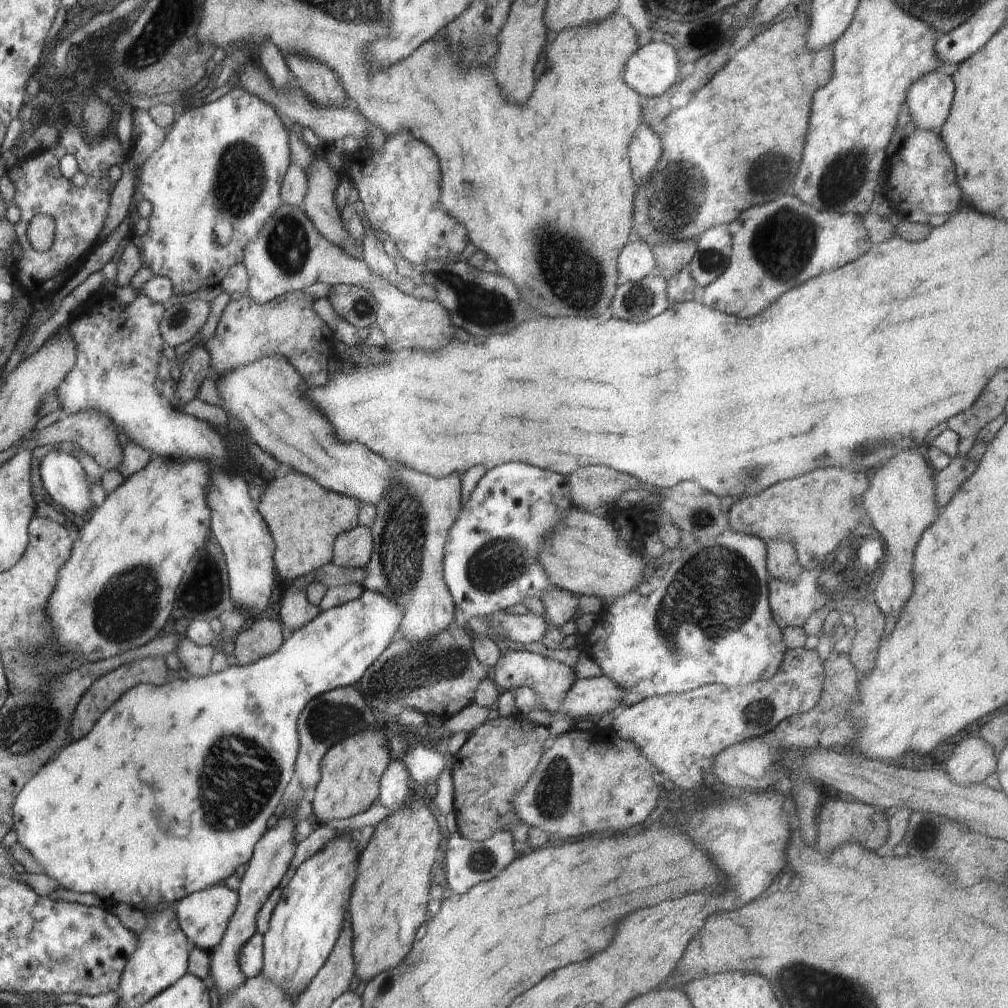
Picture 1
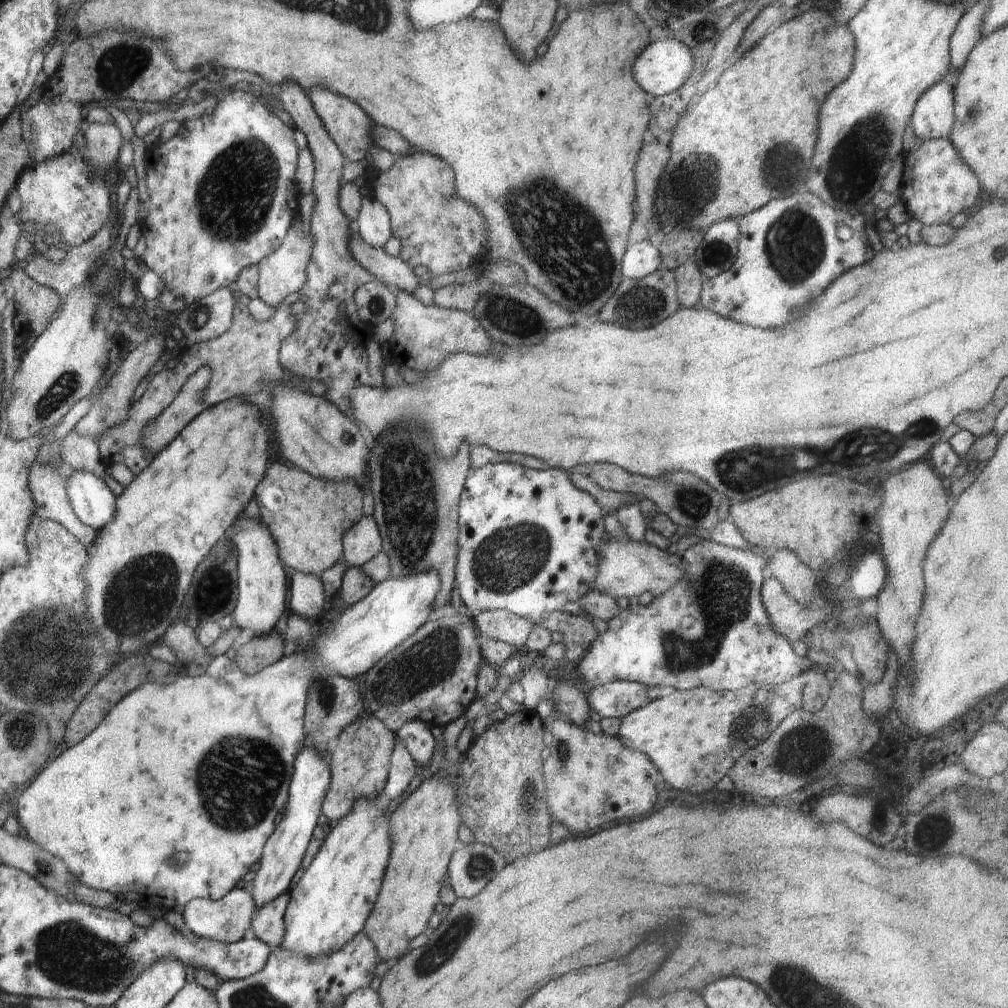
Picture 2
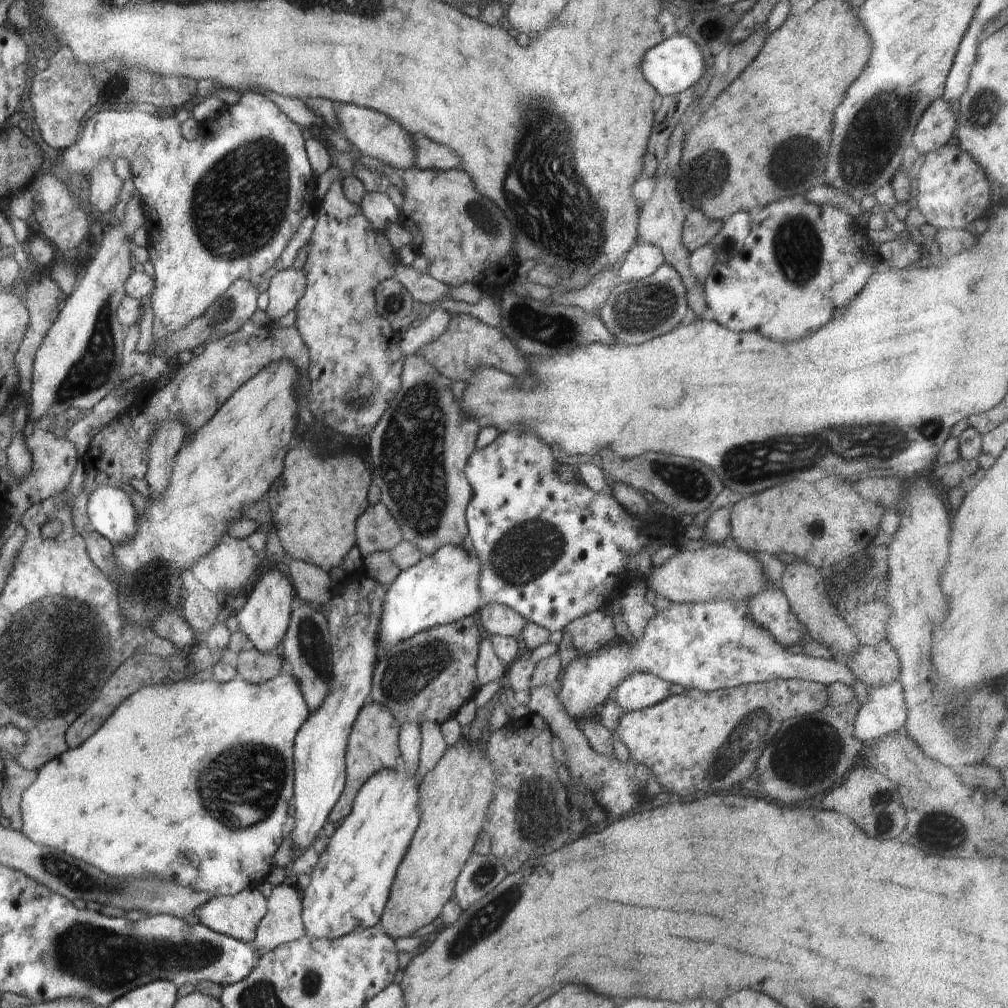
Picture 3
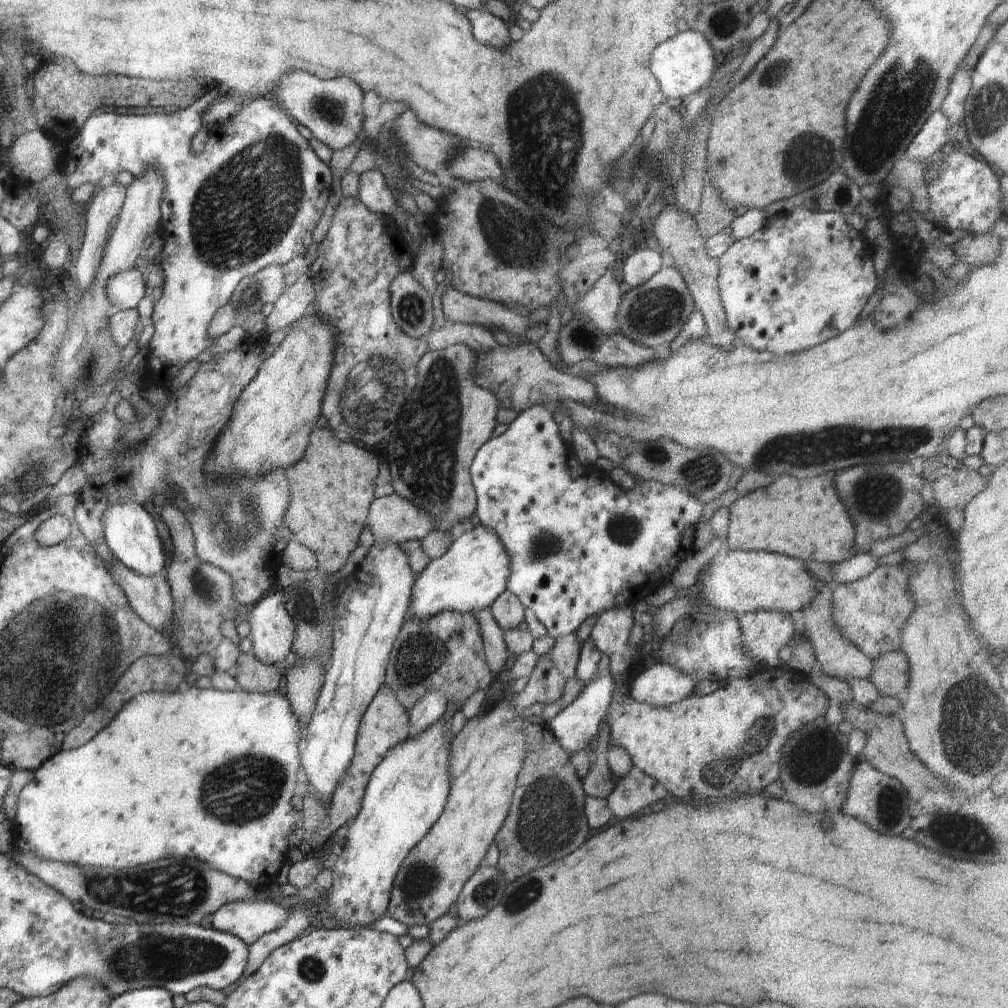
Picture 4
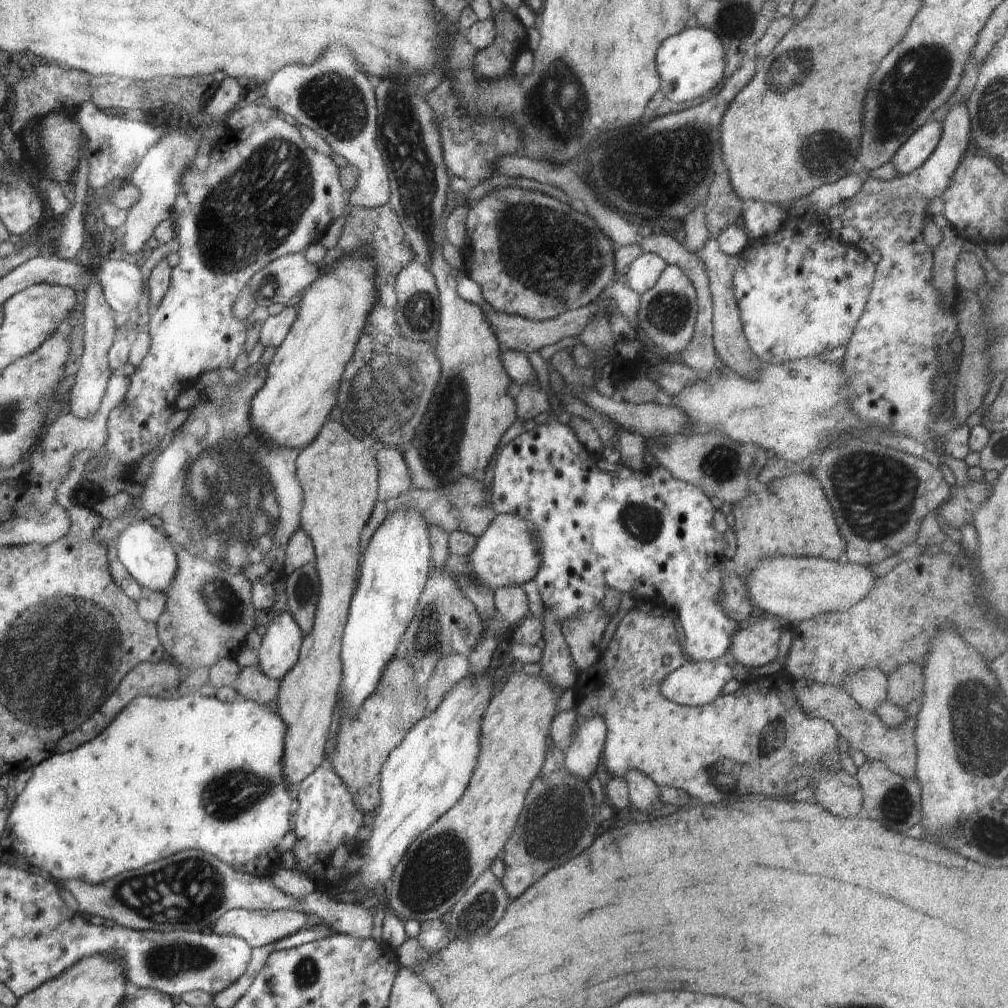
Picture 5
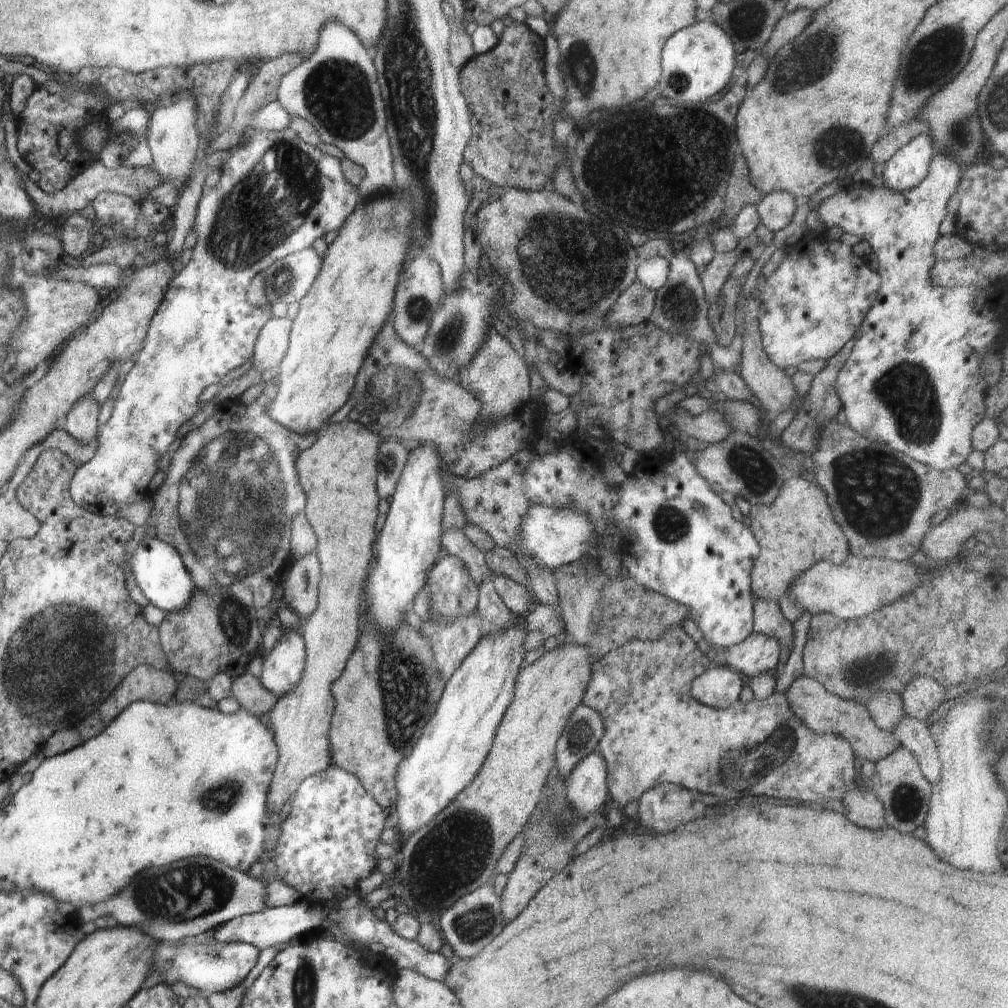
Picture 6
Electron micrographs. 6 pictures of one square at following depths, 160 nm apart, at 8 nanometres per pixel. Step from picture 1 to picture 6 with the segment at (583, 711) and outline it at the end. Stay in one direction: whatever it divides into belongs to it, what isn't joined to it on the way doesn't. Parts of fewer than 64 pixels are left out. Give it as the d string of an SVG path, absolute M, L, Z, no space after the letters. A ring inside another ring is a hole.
M728 667L700 668L690 684L692 696L698 702L717 709L725 709L740 700L743 687L742 675Z

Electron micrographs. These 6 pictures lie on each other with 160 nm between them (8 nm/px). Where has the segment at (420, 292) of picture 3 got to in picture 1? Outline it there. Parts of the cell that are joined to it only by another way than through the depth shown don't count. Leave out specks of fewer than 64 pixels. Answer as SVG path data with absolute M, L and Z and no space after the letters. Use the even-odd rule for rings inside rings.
M314 160L314 165L311 174L307 174L307 193L303 200L303 210L316 227L316 230L324 237L330 244L339 246L346 254L361 258L362 247L355 243L351 237L348 229L344 226L341 219L340 210L337 209L334 199L334 192L341 182L343 172L336 172L333 168L329 167L326 160Z

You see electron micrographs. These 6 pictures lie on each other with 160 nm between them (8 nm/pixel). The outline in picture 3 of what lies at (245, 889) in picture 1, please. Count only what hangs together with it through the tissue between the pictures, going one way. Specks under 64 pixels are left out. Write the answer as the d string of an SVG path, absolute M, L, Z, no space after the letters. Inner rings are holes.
M352 574L345 580L340 594L331 597L328 624L332 654L332 684L324 703L302 724L293 745L294 824L290 842L294 854L311 847L322 833L334 804L344 791L346 783L346 742L360 710L368 701L372 688L374 664L378 658L378 620L382 616L382 598L386 586L366 574Z

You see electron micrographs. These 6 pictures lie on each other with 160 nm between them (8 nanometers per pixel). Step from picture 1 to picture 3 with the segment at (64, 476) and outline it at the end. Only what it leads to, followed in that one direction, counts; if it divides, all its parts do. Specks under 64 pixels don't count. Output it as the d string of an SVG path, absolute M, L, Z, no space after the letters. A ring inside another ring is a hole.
M98 486L86 502L88 520L97 534L112 545L130 542L138 531L138 512L120 488Z

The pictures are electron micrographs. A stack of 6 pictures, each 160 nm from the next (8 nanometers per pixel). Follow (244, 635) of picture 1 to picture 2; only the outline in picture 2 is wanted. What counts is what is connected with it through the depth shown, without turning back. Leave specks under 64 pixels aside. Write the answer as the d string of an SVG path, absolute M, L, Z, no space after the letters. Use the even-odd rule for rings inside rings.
M276 630L266 636L254 636L236 650L234 667L245 674L256 674L283 658L285 644L281 634Z

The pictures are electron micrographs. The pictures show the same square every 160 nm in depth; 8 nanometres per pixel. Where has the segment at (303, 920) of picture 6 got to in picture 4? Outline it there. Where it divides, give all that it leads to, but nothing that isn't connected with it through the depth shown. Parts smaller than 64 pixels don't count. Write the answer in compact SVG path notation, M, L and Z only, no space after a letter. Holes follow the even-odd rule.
M272 900L236 901L222 905L212 916L214 929L237 936L248 946L262 935L283 927L288 920L287 910Z

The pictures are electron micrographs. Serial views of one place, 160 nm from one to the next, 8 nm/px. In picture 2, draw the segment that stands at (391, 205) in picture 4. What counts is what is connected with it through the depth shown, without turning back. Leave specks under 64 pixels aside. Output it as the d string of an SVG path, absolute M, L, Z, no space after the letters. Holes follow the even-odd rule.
M363 198L361 210L354 223L360 237L372 248L383 248L390 240L390 214L380 202Z

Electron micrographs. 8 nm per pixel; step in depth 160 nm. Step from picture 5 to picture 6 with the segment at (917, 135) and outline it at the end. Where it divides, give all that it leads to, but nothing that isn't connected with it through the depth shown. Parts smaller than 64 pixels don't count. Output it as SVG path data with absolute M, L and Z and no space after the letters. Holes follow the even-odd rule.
M927 132L898 149L884 168L884 185L895 191L917 187L926 178L934 156L933 142Z

